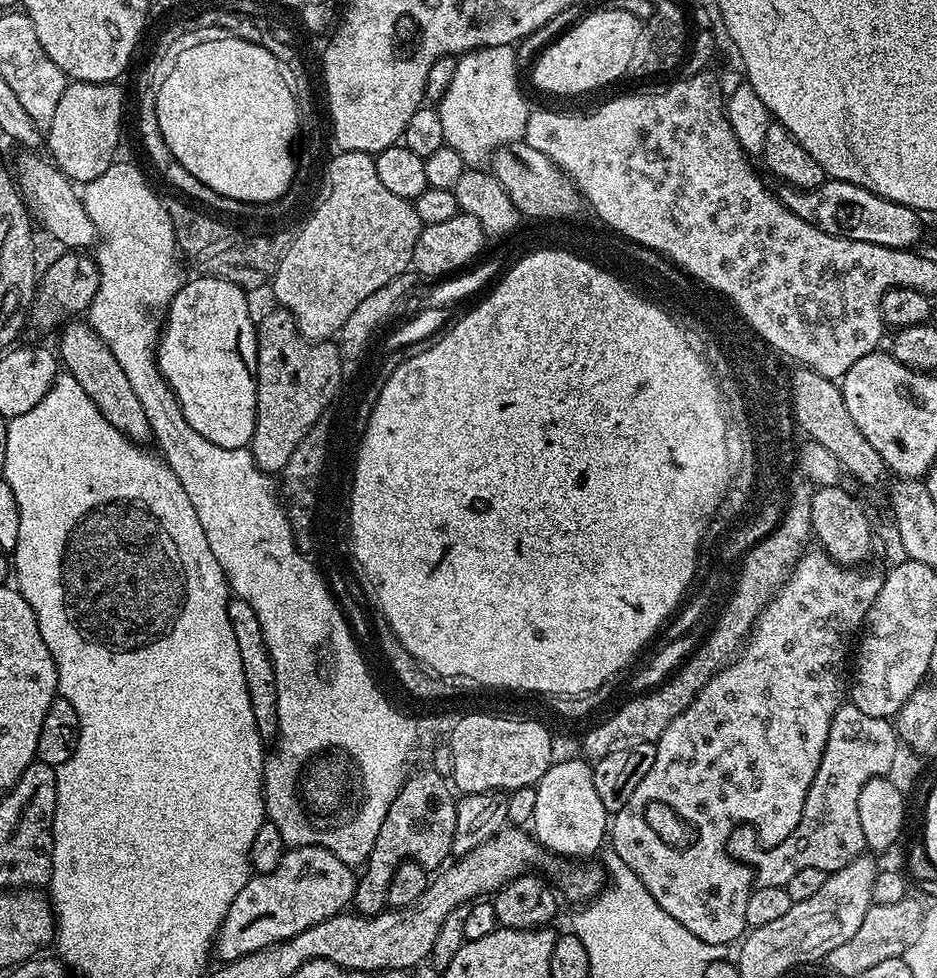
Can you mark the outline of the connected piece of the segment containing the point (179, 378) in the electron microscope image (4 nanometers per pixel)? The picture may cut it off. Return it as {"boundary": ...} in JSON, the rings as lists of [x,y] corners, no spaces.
{"boundary":[[[203,274],[195,277],[197,280],[189,279],[180,287],[178,294],[173,298],[171,304],[166,309],[168,321],[165,319],[162,324],[162,331],[158,341],[158,351],[156,360],[160,363],[160,372],[166,378],[166,382],[171,386],[173,394],[178,398],[178,402],[182,406],[182,414],[186,414],[186,422],[190,422],[190,426],[194,426],[194,430],[198,430],[198,434],[202,434],[202,438],[206,438],[210,442],[214,442],[214,446],[222,446],[223,448],[248,448],[252,443],[252,435],[254,434],[254,426],[256,425],[256,325],[257,321],[252,320],[252,312],[248,309],[248,300],[245,289],[240,288],[234,282],[223,280],[217,276],[206,276]]]}

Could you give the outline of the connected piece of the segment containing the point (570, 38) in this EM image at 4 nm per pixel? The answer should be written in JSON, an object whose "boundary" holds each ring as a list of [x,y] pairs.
{"boundary":[[[622,6],[608,8],[605,12],[591,12],[556,36],[535,57],[530,68],[532,80],[542,91],[576,96],[579,92],[592,92],[603,84],[612,84],[628,72],[642,20]]]}

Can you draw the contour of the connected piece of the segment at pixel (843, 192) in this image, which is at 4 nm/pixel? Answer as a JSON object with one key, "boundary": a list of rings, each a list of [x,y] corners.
{"boundary":[[[831,178],[811,190],[801,190],[791,184],[781,183],[774,195],[798,218],[811,220],[826,234],[845,236],[854,242],[870,242],[874,246],[912,250],[920,240],[921,217],[913,208],[890,202],[862,186]]]}

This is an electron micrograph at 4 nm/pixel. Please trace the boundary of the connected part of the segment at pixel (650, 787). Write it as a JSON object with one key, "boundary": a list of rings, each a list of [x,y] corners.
{"boundary":[[[823,550],[805,551],[801,556],[800,561],[792,567],[792,571],[788,573],[787,580],[780,585],[776,590],[776,595],[765,604],[764,609],[756,618],[755,624],[752,625],[752,631],[748,633],[738,655],[727,666],[714,673],[710,678],[710,682],[706,682],[706,686],[702,686],[702,690],[694,698],[694,702],[690,702],[690,706],[686,710],[682,710],[682,714],[678,714],[678,718],[674,718],[674,722],[670,722],[670,726],[666,726],[666,730],[662,730],[660,739],[656,741],[656,757],[654,758],[654,766],[650,766],[650,774],[646,774],[646,778],[642,778],[642,782],[638,782],[638,790],[634,790],[634,794],[630,794],[630,802],[626,802],[626,806],[622,806],[622,810],[614,813],[610,820],[610,848],[611,851],[618,854],[618,858],[622,858],[622,862],[626,862],[626,866],[634,874],[638,874],[638,878],[642,882],[642,886],[646,886],[646,890],[654,898],[654,902],[658,902],[658,906],[662,906],[662,910],[666,910],[666,914],[670,914],[670,918],[674,918],[674,922],[682,922],[682,926],[686,926],[686,930],[690,930],[690,934],[694,934],[694,938],[702,938],[702,942],[707,944],[723,944],[725,946],[735,945],[737,941],[745,935],[748,923],[746,922],[746,898],[748,893],[754,887],[754,868],[750,863],[739,864],[734,857],[728,853],[728,839],[732,836],[732,831],[735,830],[739,824],[749,824],[750,827],[756,831],[758,839],[764,843],[765,849],[778,846],[778,842],[782,842],[786,838],[790,838],[790,834],[794,830],[794,826],[798,826],[798,822],[802,818],[802,806],[806,806],[806,794],[810,790],[810,782],[814,782],[814,774],[818,774],[818,766],[822,762],[822,754],[826,750],[826,742],[830,738],[830,726],[832,719],[836,713],[836,709],[841,704],[845,703],[846,693],[850,688],[850,652],[848,656],[848,647],[853,647],[854,641],[857,639],[858,633],[865,627],[868,611],[874,606],[874,602],[878,598],[878,590],[880,589],[880,581],[882,579],[881,573],[864,572],[860,573],[861,569],[856,566],[845,566],[839,564],[834,558],[830,558],[823,552]]]}

